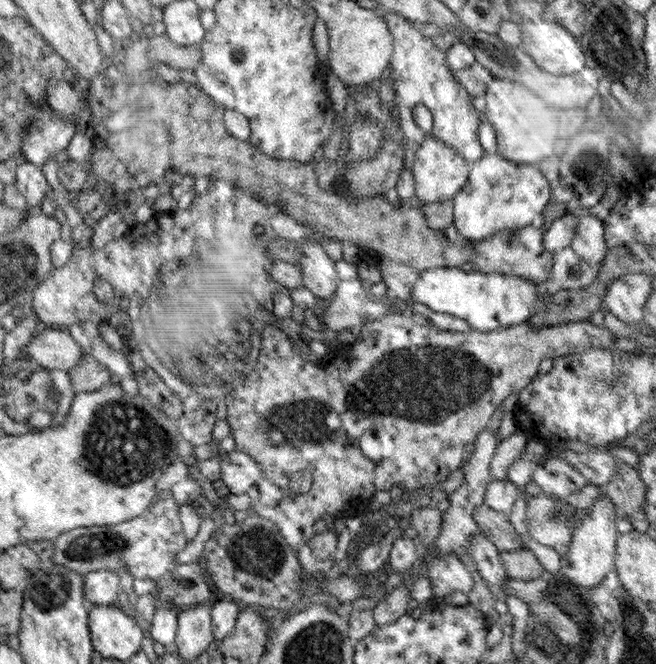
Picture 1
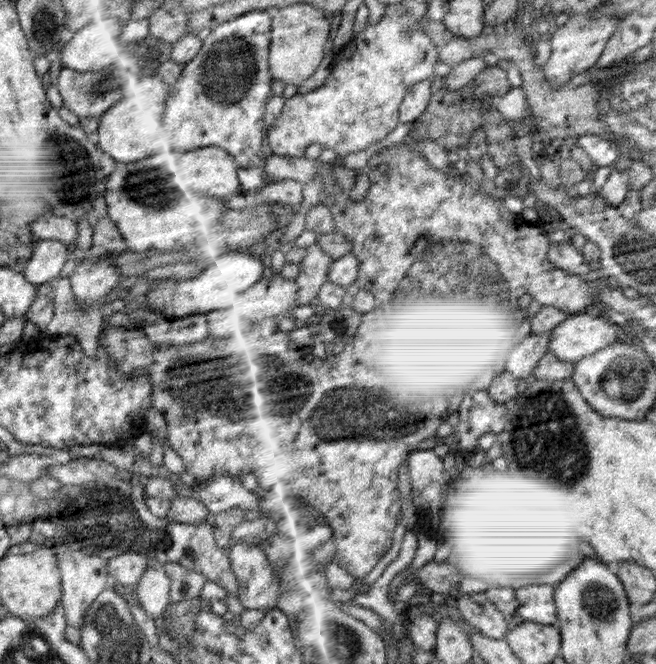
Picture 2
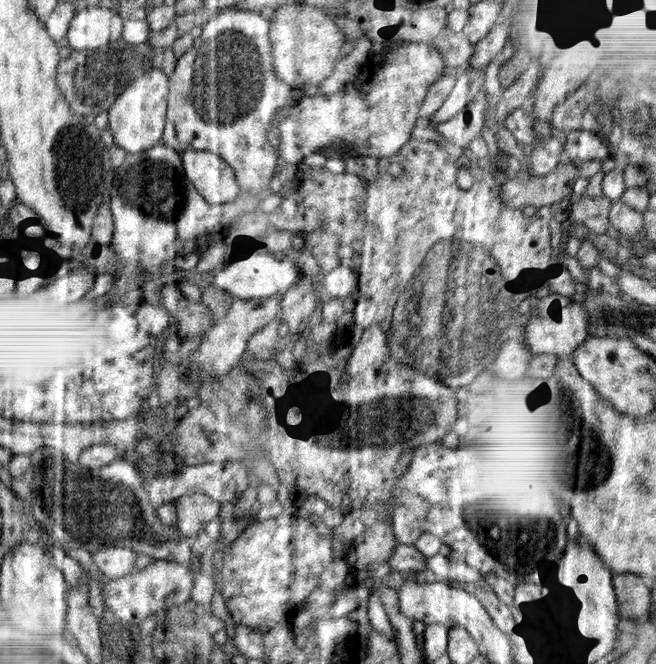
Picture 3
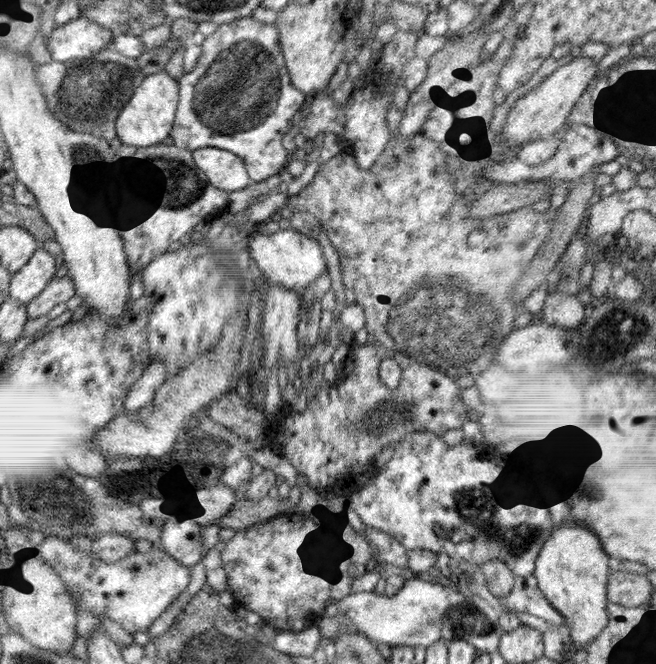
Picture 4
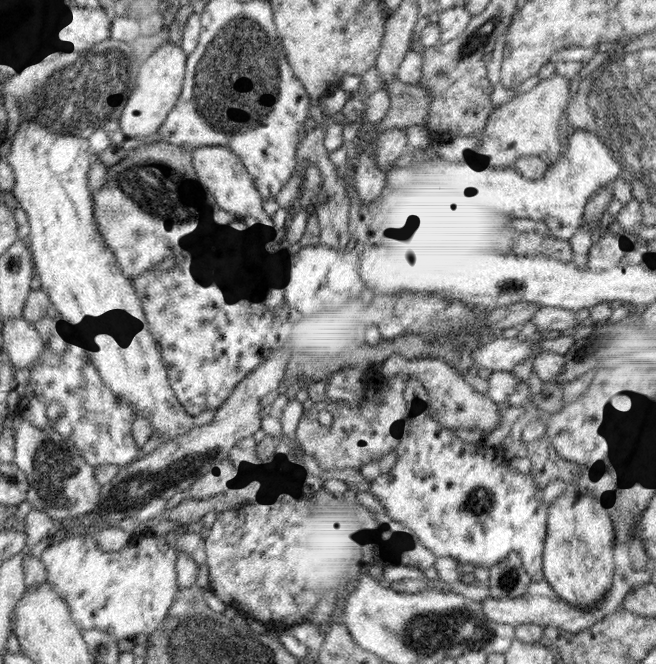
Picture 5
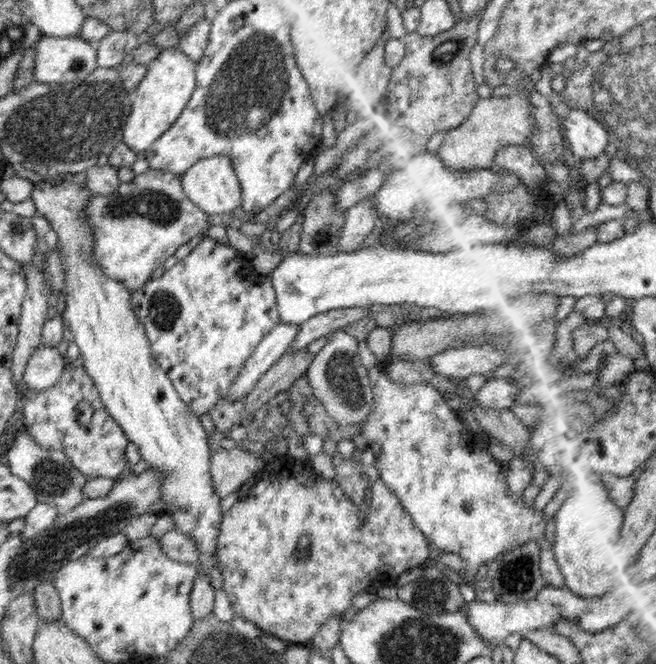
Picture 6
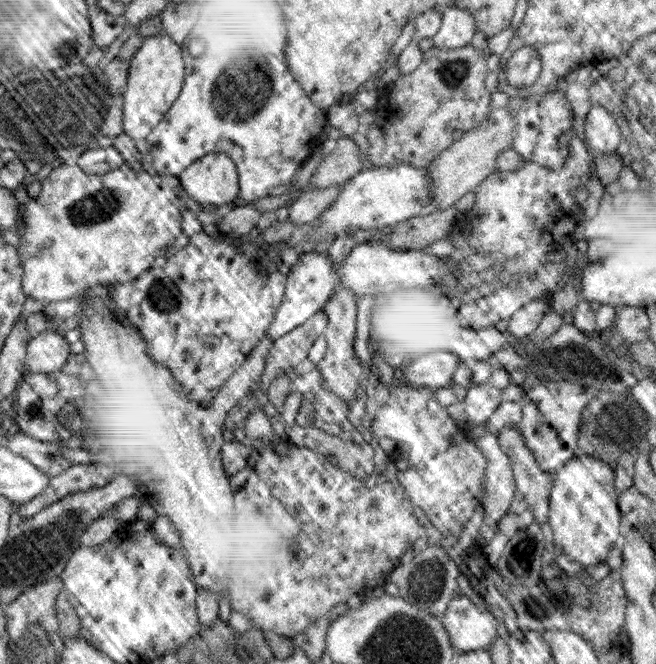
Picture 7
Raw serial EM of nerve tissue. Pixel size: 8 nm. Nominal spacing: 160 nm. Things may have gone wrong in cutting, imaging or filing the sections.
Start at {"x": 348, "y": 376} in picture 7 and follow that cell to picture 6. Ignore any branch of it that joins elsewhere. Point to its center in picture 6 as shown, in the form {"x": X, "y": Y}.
{"x": 339, "y": 381}

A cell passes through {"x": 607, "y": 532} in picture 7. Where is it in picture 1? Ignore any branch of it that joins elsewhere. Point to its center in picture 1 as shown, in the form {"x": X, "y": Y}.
{"x": 54, "y": 632}

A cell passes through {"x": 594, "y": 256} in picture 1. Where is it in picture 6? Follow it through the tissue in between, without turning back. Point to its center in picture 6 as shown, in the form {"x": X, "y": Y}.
{"x": 34, "y": 316}

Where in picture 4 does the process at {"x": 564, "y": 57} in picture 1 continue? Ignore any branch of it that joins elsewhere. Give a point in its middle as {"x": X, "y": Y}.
{"x": 82, "y": 37}

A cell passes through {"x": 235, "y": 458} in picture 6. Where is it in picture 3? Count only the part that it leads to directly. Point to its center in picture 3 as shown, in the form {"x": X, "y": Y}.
{"x": 193, "y": 512}

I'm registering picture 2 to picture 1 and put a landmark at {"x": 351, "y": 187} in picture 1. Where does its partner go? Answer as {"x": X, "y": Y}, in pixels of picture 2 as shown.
{"x": 298, "y": 179}

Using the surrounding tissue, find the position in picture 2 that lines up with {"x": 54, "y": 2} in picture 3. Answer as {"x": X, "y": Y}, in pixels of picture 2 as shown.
{"x": 43, "y": 19}

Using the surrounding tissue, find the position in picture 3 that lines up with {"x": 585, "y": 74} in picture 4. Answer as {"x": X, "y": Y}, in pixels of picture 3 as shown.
{"x": 584, "y": 69}

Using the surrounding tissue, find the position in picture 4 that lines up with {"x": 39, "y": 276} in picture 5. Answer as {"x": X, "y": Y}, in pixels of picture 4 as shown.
{"x": 60, "y": 278}

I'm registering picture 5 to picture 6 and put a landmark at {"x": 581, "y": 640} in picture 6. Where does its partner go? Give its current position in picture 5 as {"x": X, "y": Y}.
{"x": 570, "y": 634}

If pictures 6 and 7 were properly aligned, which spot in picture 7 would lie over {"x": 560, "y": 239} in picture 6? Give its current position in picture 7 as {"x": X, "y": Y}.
{"x": 558, "y": 250}

